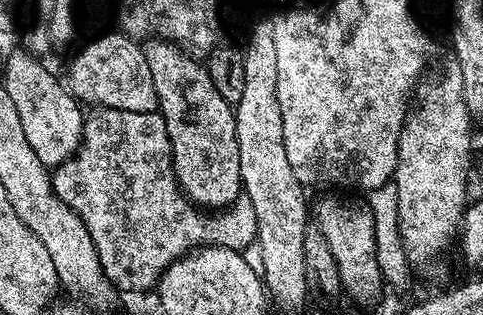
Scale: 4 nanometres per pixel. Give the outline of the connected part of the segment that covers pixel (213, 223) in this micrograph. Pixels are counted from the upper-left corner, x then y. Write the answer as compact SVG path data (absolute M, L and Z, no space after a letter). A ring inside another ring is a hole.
M94 108L84 118L77 152L52 174L52 181L53 192L63 204L69 205L78 216L84 218L105 277L122 294L152 290L171 263L198 247L222 245L245 251L257 239L255 207L251 207L249 197L242 195L224 211L213 212L202 211L186 200L173 175L173 152L165 119L157 111L144 113ZM89 205L94 205L93 213L89 213Z

